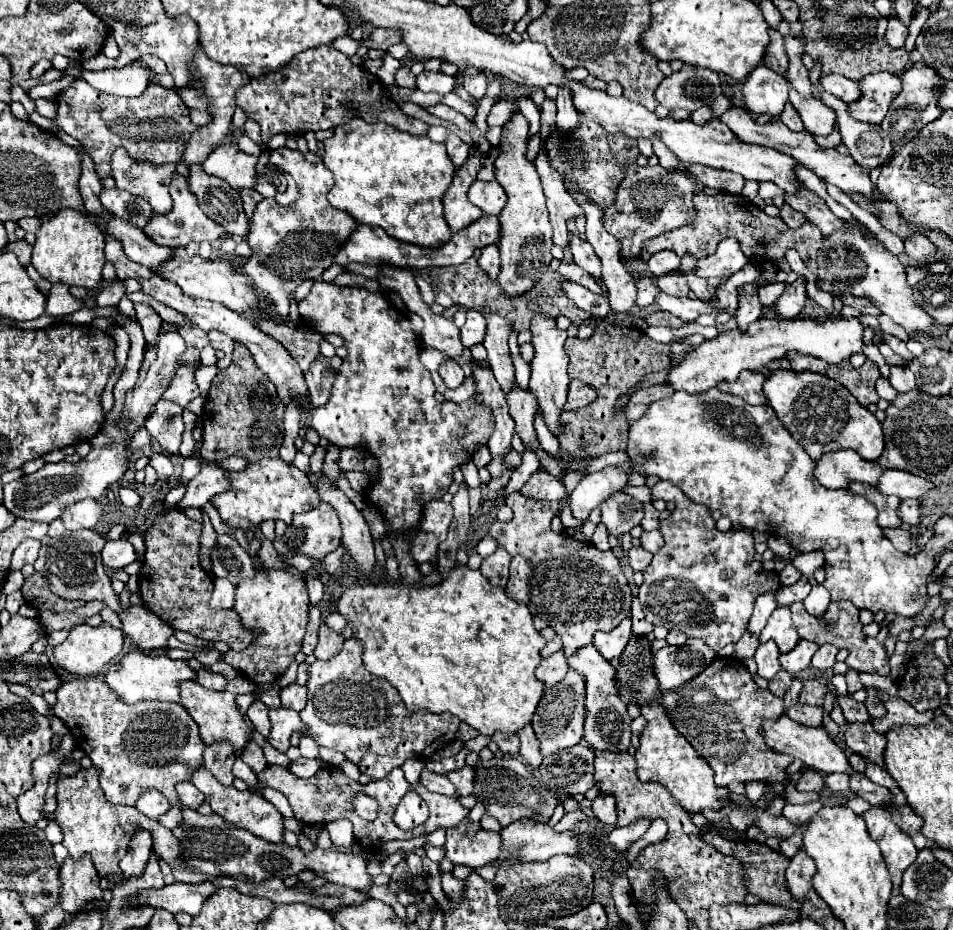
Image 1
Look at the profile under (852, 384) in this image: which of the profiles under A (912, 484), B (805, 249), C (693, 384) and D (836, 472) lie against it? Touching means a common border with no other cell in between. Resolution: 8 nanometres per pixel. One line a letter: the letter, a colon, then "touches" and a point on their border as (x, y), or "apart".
A: apart
B: apart
C: touches (826, 362)
D: apart

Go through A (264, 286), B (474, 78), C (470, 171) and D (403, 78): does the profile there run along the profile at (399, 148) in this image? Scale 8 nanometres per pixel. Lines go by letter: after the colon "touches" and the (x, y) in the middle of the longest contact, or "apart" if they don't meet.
A: touches (330, 190)
B: apart
C: touches (443, 205)
D: apart

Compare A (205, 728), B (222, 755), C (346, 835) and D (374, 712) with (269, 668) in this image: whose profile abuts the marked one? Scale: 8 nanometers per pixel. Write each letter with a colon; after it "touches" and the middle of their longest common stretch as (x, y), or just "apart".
A: touches (248, 678)
B: apart
C: apart
D: apart

